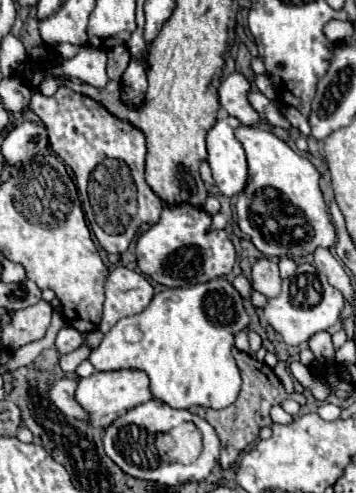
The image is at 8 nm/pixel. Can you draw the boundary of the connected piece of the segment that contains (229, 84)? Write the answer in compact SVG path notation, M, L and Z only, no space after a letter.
M232 73L224 79L220 85L220 105L236 119L240 119L244 125L256 125L262 127L260 113L250 105L248 101L250 93L250 81L242 73Z

